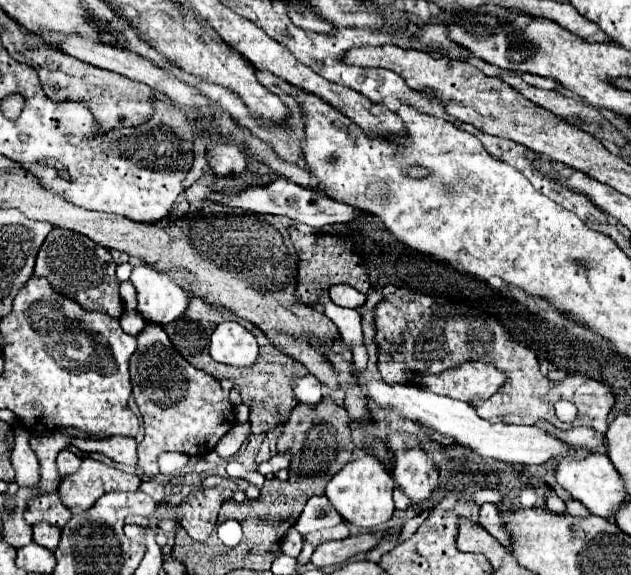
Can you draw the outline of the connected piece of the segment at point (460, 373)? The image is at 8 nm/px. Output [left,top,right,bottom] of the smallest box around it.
[410,361,506,403]

